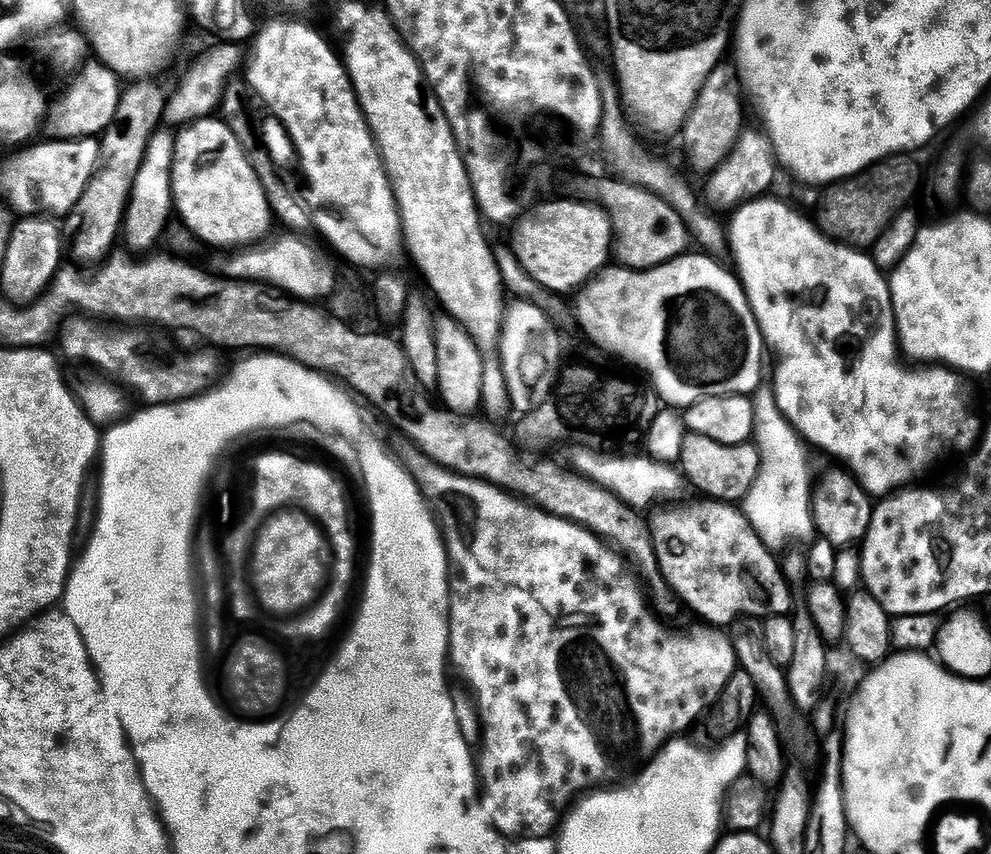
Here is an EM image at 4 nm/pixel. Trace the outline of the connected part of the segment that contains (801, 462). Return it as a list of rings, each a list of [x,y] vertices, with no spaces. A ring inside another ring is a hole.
[[[761,386],[751,401],[756,415],[754,443],[760,451],[760,473],[742,501],[744,517],[754,526],[764,545],[777,554],[791,544],[811,545],[817,535],[816,523],[812,520],[814,475],[808,469],[802,437],[780,412],[775,387]]]

